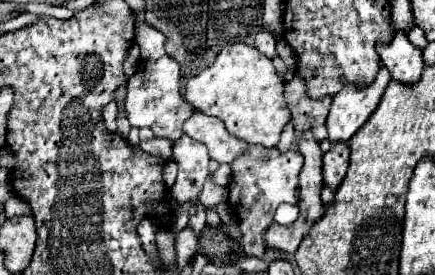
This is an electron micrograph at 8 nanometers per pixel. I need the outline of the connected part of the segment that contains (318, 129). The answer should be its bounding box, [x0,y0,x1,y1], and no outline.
[285,76,331,142]

